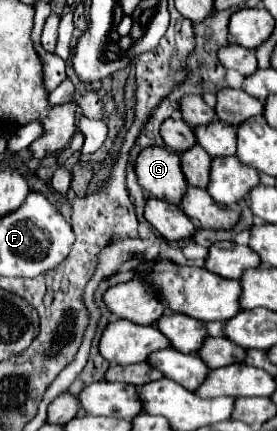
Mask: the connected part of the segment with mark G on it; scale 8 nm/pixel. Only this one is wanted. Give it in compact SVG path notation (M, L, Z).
M165 146L143 148L135 160L135 174L141 188L171 204L179 204L187 190L179 156Z

